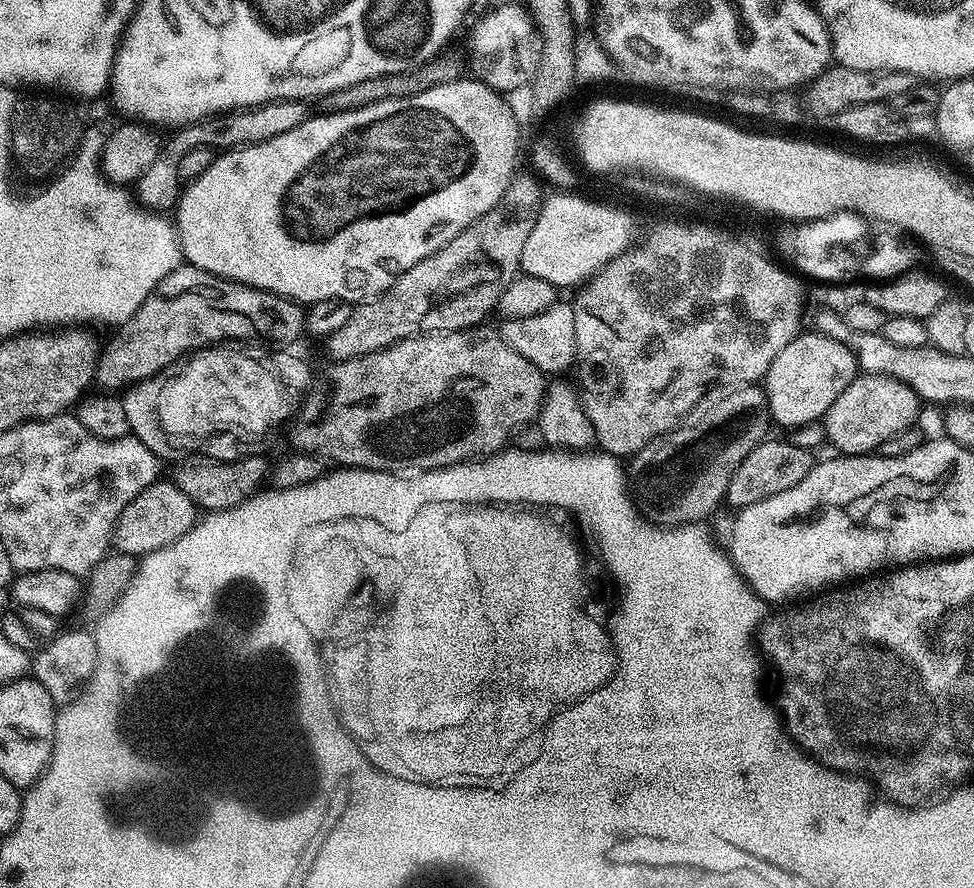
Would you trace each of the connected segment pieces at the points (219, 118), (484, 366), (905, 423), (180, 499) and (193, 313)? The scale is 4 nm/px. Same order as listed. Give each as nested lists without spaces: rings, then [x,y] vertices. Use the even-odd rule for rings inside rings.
[[[271,100],[246,108],[233,108],[223,112],[205,114],[200,120],[189,124],[181,124],[175,129],[172,137],[167,137],[157,160],[135,185],[134,192],[146,208],[153,210],[171,209],[178,200],[178,162],[182,154],[194,150],[198,146],[206,146],[213,150],[231,150],[245,144],[257,144],[260,140],[269,140],[278,134],[286,134],[286,130],[294,130],[302,126],[302,122],[310,119],[309,105],[303,100]]]
[[[488,327],[411,336],[381,352],[329,363],[320,385],[315,385],[316,397],[312,396],[303,405],[304,420],[295,421],[296,429],[292,432],[295,447],[301,452],[315,453],[325,461],[333,460],[336,466],[394,473],[449,468],[505,451],[516,428],[539,417],[546,376],[515,352],[495,327]]]
[[[857,375],[834,398],[834,406],[825,414],[823,424],[827,443],[836,447],[837,453],[846,456],[866,456],[875,453],[886,442],[902,430],[913,427],[920,416],[922,401],[916,392],[902,382],[889,376]]]
[[[161,478],[150,485],[138,498],[134,498],[122,510],[116,523],[114,548],[137,558],[143,558],[149,552],[157,552],[166,546],[175,544],[182,534],[186,534],[196,524],[198,507],[195,501],[185,494],[179,483],[172,484],[167,478]]]
[[[181,266],[175,268],[170,274],[166,274],[166,278],[162,278],[162,282],[158,282],[158,286],[154,291],[146,298],[146,302],[142,302],[142,306],[137,310],[133,316],[128,319],[125,324],[119,325],[115,329],[116,337],[109,342],[108,345],[99,349],[96,358],[96,375],[94,377],[95,383],[101,384],[101,389],[104,390],[116,390],[112,388],[120,388],[119,390],[127,390],[131,386],[139,383],[140,380],[149,379],[151,376],[158,374],[166,368],[169,368],[174,363],[177,363],[181,358],[193,353],[198,348],[206,348],[215,345],[217,342],[268,342],[264,340],[273,340],[273,345],[284,346],[287,340],[296,340],[299,336],[302,336],[304,332],[304,318],[306,312],[301,305],[297,304],[295,300],[287,300],[281,296],[274,296],[269,292],[262,292],[257,288],[250,288],[245,284],[235,284],[232,280],[224,280],[220,276],[215,276],[209,272],[203,272],[197,268],[191,266]]]

